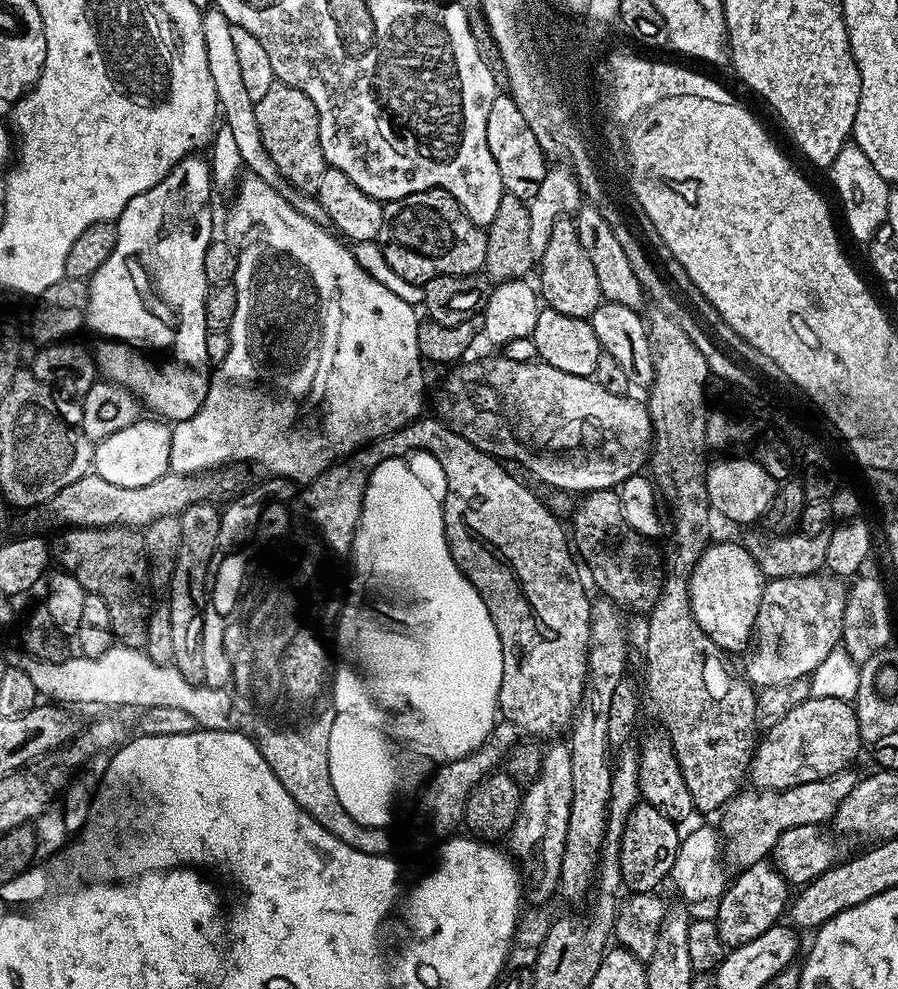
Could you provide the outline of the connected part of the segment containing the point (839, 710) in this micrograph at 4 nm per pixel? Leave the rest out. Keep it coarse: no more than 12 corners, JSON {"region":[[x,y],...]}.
{"region":[[811,696],[757,741],[749,783],[790,789],[847,769],[855,707]]}

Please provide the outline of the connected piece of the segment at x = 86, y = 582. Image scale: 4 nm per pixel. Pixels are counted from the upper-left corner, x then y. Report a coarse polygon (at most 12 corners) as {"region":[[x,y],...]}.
{"region":[[69,527],[54,556],[110,608],[113,637],[147,638],[144,537]]}

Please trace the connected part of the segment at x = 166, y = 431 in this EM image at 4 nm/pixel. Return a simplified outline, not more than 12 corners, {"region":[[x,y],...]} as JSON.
{"region":[[137,419],[95,445],[97,475],[146,487],[170,472],[172,428]]}

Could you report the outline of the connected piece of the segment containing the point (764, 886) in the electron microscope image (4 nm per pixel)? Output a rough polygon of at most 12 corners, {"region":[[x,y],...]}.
{"region":[[767,859],[751,861],[715,905],[734,949],[778,924],[790,885]]}

